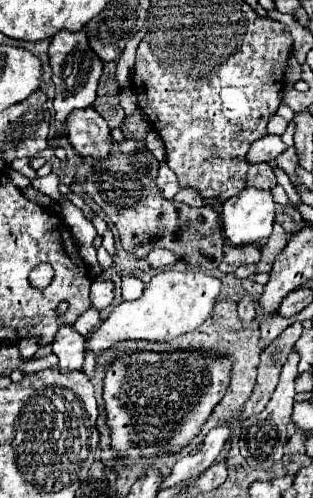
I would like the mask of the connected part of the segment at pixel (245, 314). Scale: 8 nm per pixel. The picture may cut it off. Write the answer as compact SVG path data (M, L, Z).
M244 296L238 304L238 316L242 320L256 320L256 308L254 308L254 298L252 296Z

